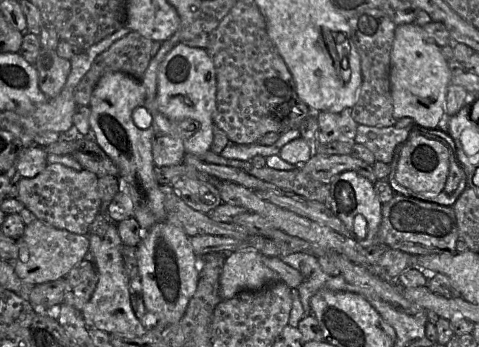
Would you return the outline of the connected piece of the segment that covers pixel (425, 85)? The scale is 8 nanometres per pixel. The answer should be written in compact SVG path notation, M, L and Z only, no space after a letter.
M401 24L395 29L390 54L390 92L393 115L398 120L409 117L423 127L441 127L445 120L444 103L450 72L440 47L427 37L422 27Z

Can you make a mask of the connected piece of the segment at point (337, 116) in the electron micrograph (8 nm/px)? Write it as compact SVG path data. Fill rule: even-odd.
M345 108L337 113L317 112L316 117L318 123L316 141L318 143L347 141L355 138L358 124L352 118L350 108Z

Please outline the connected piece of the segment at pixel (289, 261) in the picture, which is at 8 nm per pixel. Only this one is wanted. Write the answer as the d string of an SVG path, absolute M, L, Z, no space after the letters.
M294 252L279 258L285 264L298 270L303 276L303 281L297 287L297 290L304 310L304 316L312 314L310 299L321 289L335 292L355 292L355 287L348 284L341 275L330 276L324 273L314 255Z

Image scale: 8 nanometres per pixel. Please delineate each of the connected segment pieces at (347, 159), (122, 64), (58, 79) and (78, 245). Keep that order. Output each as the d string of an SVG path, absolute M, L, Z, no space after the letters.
M315 154L299 168L314 180L329 185L332 178L344 171L355 171L373 184L377 182L373 165L347 155L322 156Z
M130 31L100 53L75 88L76 104L89 106L95 86L106 73L121 72L141 80L151 59L152 42L138 32Z
M40 50L34 67L39 89L48 99L56 97L61 92L70 73L70 66L70 60L58 56L55 50Z
M39 219L25 226L17 242L18 255L13 266L17 276L27 285L41 284L66 277L68 272L84 259L90 246L87 235L55 228Z

